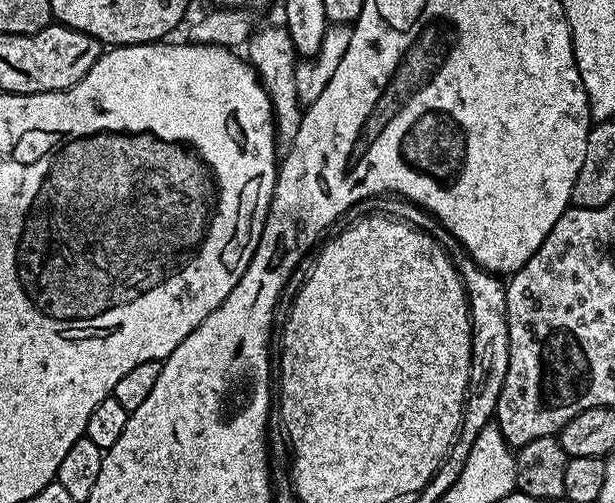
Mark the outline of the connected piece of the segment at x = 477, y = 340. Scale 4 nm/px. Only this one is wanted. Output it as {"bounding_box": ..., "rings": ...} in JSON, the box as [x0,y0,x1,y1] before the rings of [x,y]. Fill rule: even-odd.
{"bounding_box":[442,235,510,461],"rings":[[[451,235],[445,236],[442,244],[448,250],[454,267],[464,284],[464,294],[468,297],[468,308],[472,314],[472,360],[476,365],[472,371],[472,401],[468,401],[468,421],[464,421],[464,434],[460,436],[460,445],[452,449],[448,461],[456,461],[456,453],[470,455],[470,447],[474,447],[474,439],[482,431],[482,427],[493,424],[498,407],[498,399],[502,395],[502,387],[506,383],[506,367],[510,363],[510,327],[506,311],[506,285],[497,274],[484,269],[464,249],[463,243]]]}

